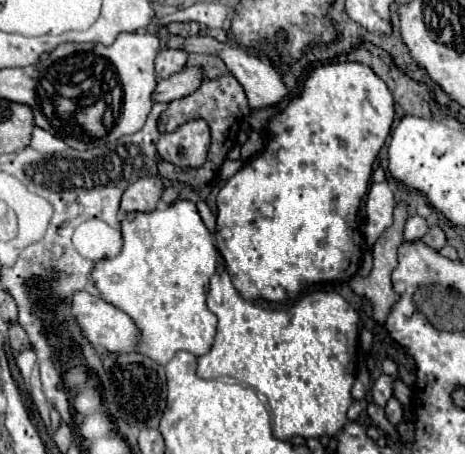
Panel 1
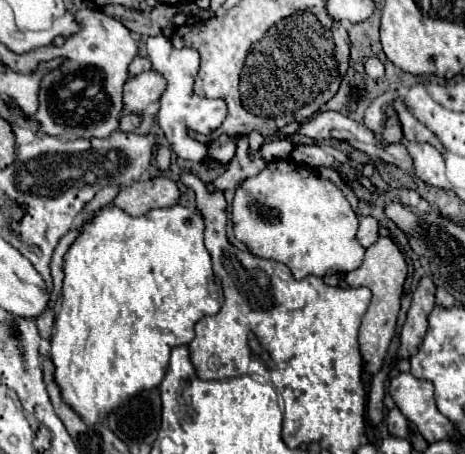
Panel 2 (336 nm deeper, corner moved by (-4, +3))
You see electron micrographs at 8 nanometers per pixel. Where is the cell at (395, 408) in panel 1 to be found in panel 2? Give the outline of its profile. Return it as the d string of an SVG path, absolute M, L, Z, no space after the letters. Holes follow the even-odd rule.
M397 408L389 410L387 428L389 428L389 434L393 434L395 438L407 438L407 418Z

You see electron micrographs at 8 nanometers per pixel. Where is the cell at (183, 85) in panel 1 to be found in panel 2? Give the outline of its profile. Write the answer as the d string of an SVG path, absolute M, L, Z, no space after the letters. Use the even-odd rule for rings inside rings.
M123 114L119 118L119 132L135 132L141 124L141 116L139 114Z

